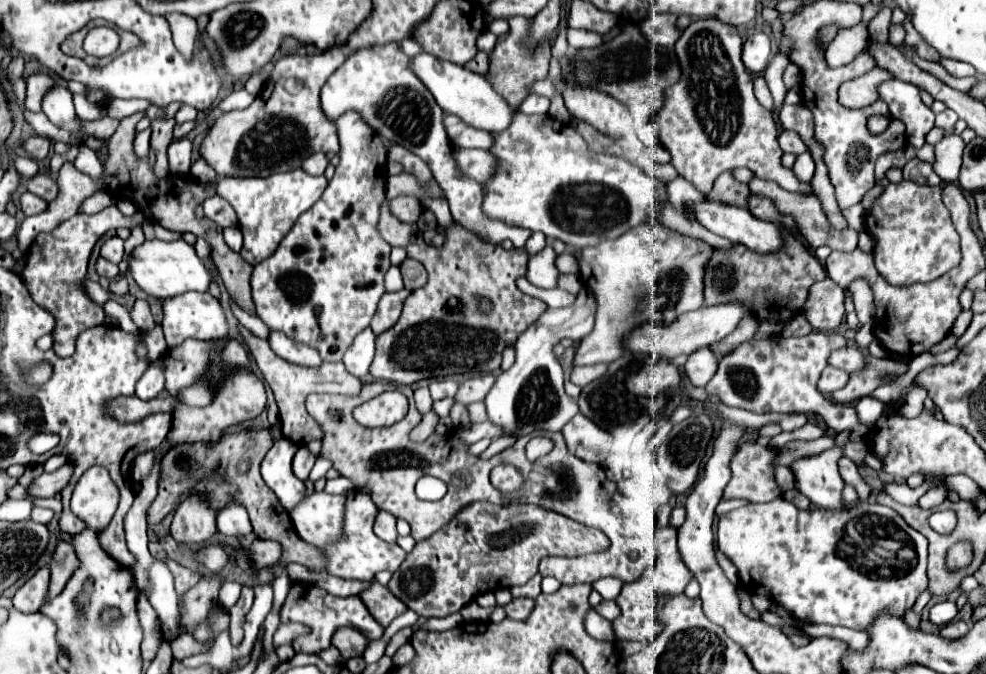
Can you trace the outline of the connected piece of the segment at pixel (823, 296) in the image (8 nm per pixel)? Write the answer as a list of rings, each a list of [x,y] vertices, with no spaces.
[[[823,279],[809,289],[801,315],[815,331],[833,331],[845,319],[845,291],[833,281]]]

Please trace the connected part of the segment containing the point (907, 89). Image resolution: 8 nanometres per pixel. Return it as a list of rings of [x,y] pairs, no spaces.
[[[891,79],[891,81],[883,81],[877,87],[877,93],[879,99],[883,99],[889,105],[891,115],[907,125],[909,143],[915,149],[921,149],[925,145],[925,135],[933,129],[935,115],[929,107],[923,105],[919,97],[919,89],[911,83]]]

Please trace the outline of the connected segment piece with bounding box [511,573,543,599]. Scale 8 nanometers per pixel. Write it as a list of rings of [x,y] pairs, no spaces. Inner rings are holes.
[[[537,573],[529,583],[519,585],[519,587],[511,587],[513,597],[531,597],[531,599],[535,599],[541,593],[541,579],[543,579],[541,573]]]

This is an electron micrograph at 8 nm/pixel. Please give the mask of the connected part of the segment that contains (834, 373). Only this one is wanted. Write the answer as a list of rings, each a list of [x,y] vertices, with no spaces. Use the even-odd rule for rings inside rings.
[[[827,367],[825,373],[821,375],[821,381],[819,381],[819,391],[823,395],[831,395],[835,393],[837,389],[845,387],[849,381],[849,375],[843,371],[843,369],[837,369],[837,367]]]

